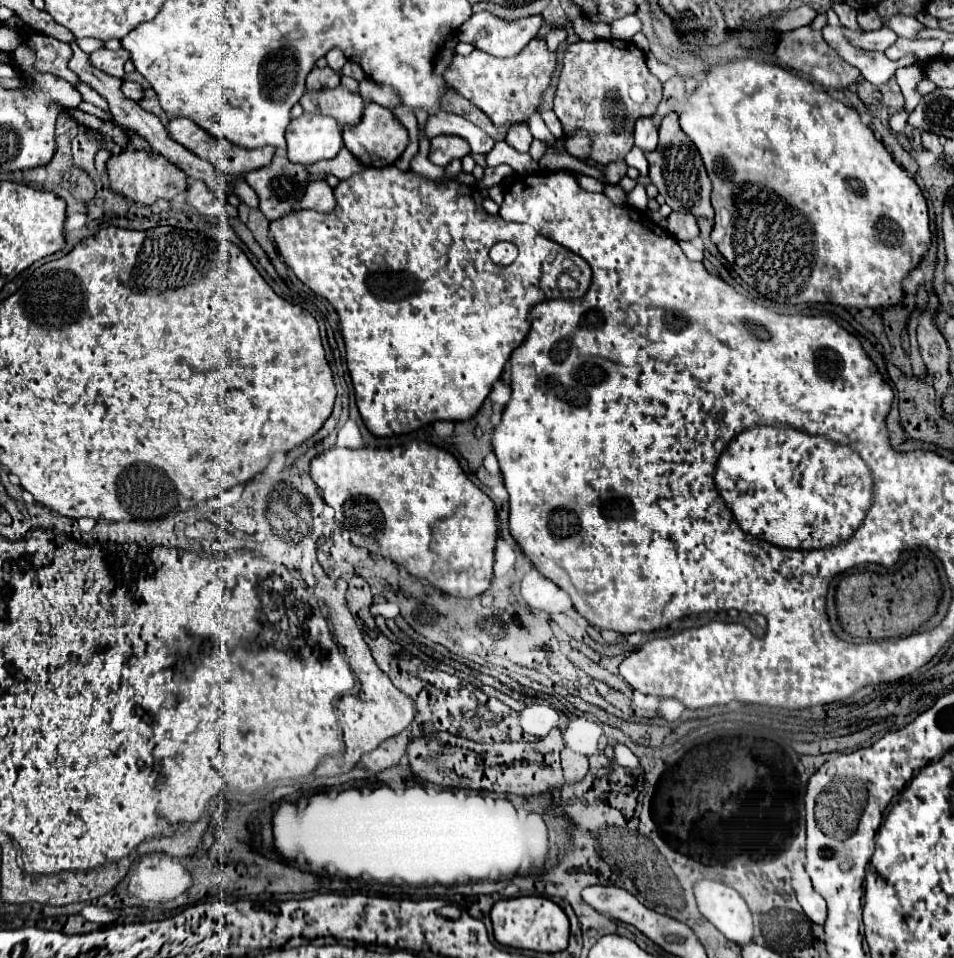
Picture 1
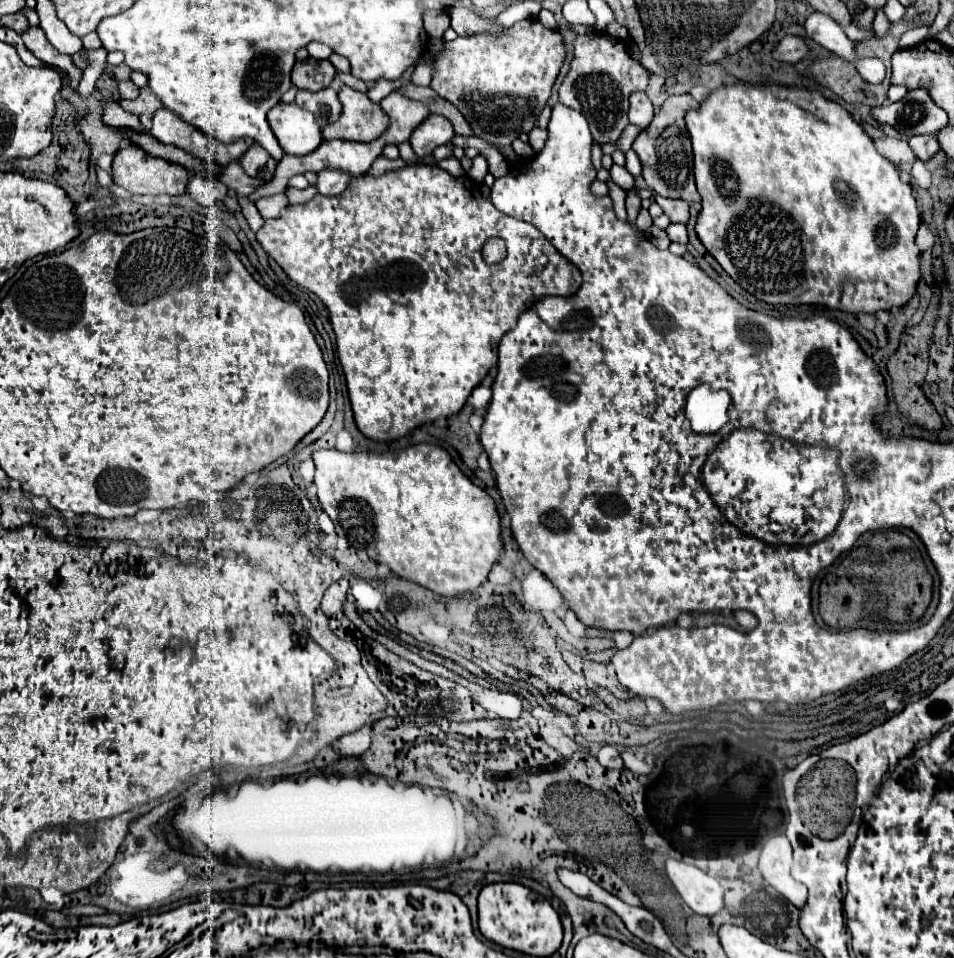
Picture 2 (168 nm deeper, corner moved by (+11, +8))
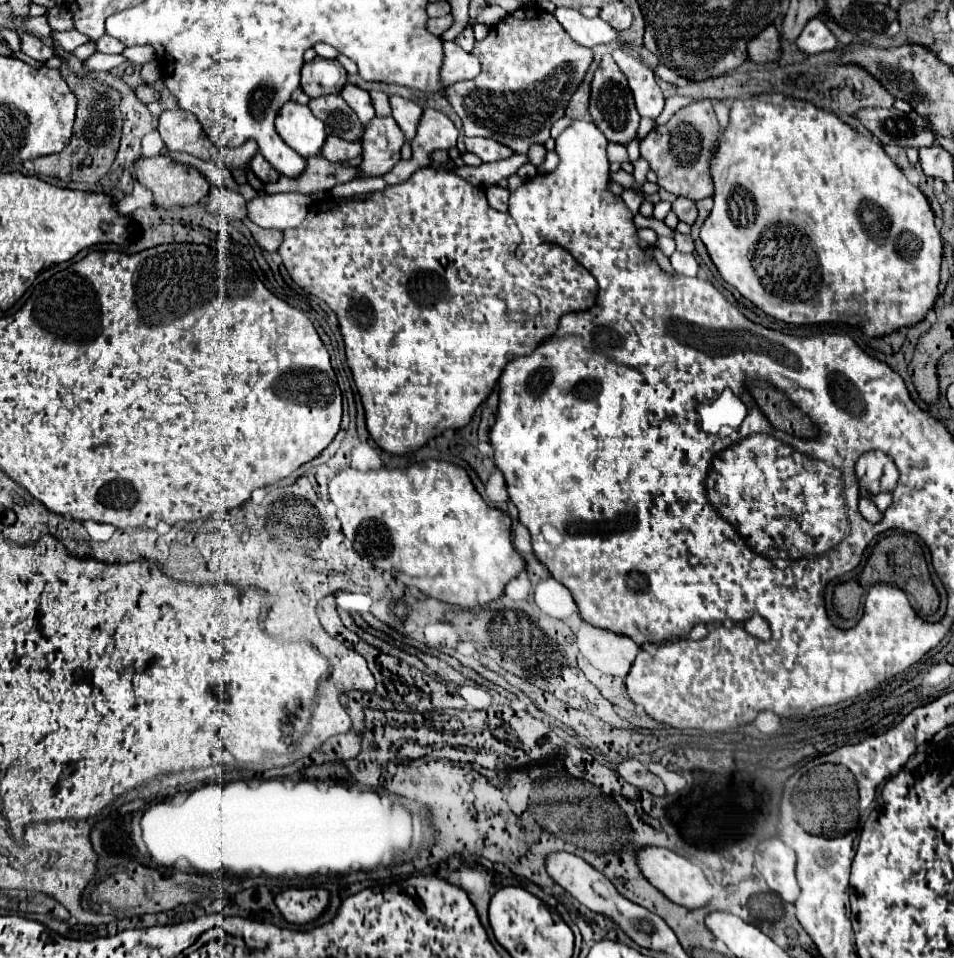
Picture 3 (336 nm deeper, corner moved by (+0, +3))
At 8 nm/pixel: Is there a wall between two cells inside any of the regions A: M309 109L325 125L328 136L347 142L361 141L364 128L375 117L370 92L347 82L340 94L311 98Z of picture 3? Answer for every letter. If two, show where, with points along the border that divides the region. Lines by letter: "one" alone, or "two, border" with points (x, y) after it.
A: two, border (340, 93), (340, 96), (358, 116), (364, 127)

